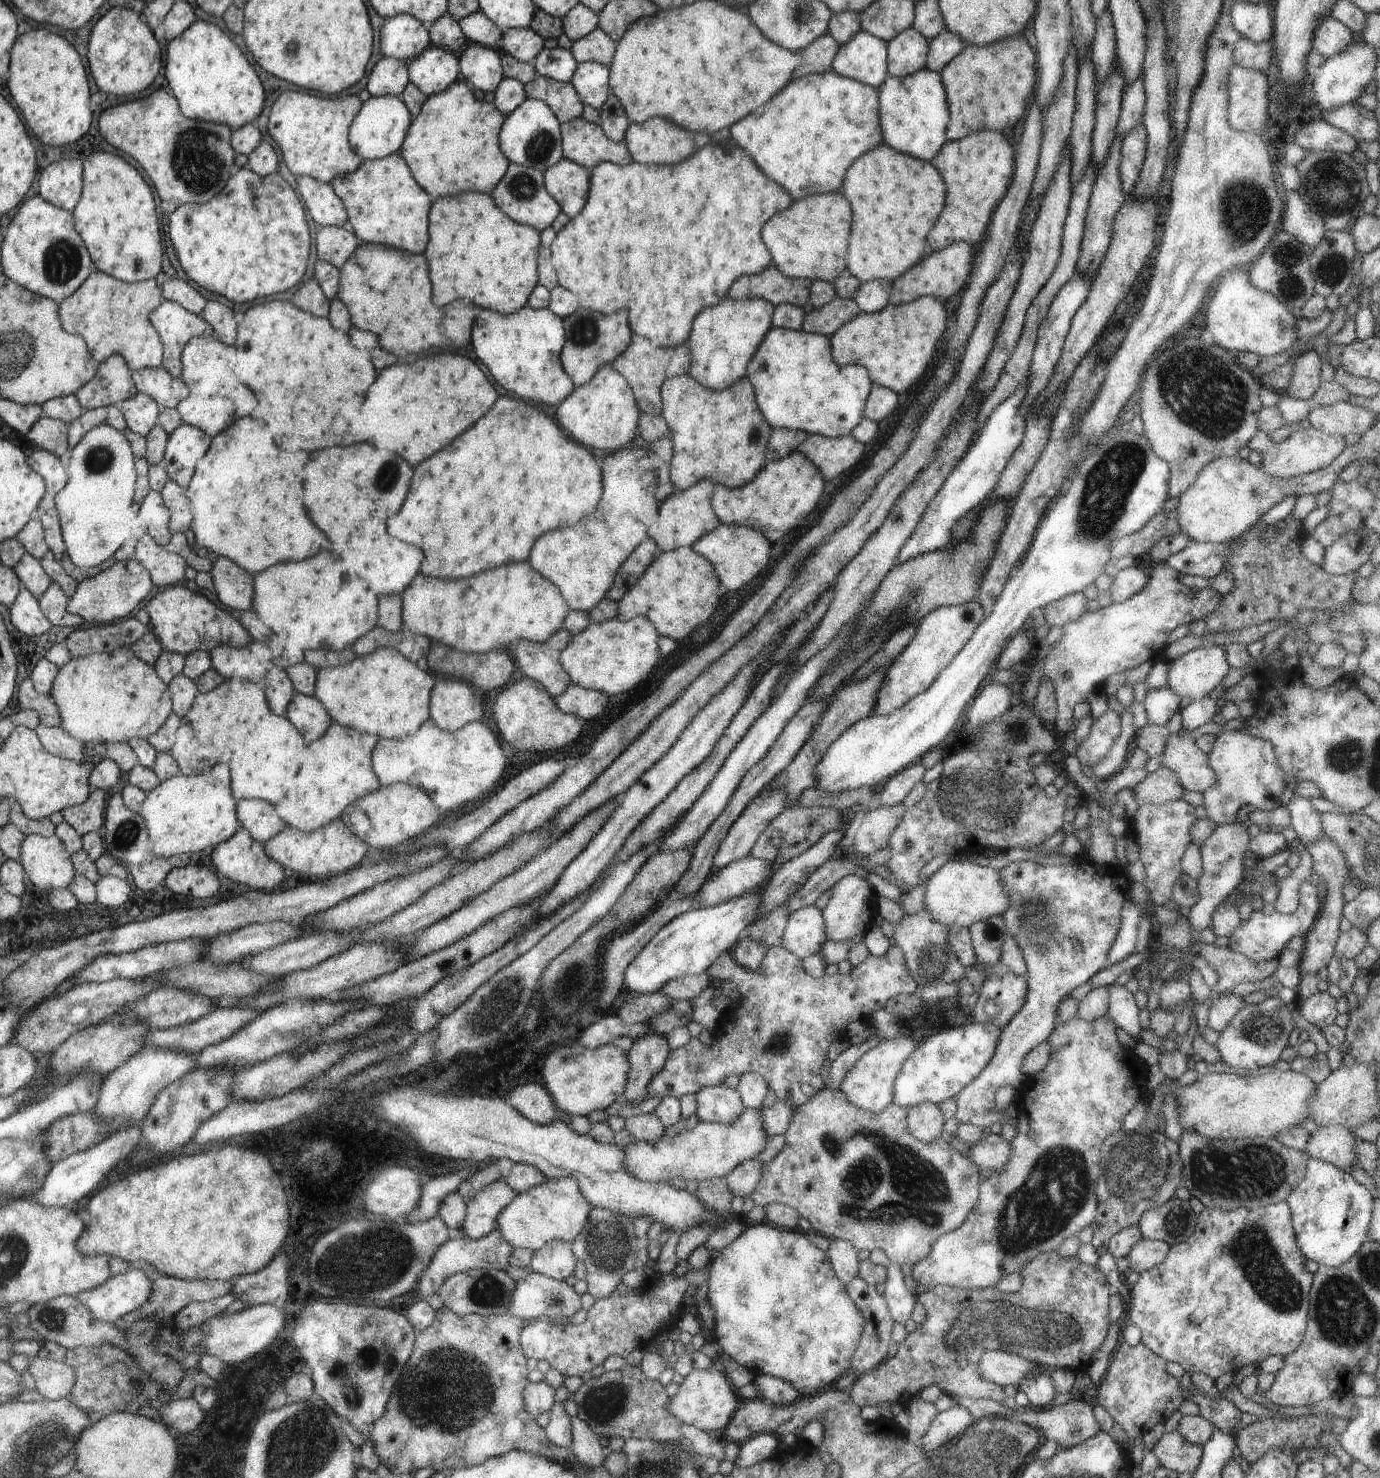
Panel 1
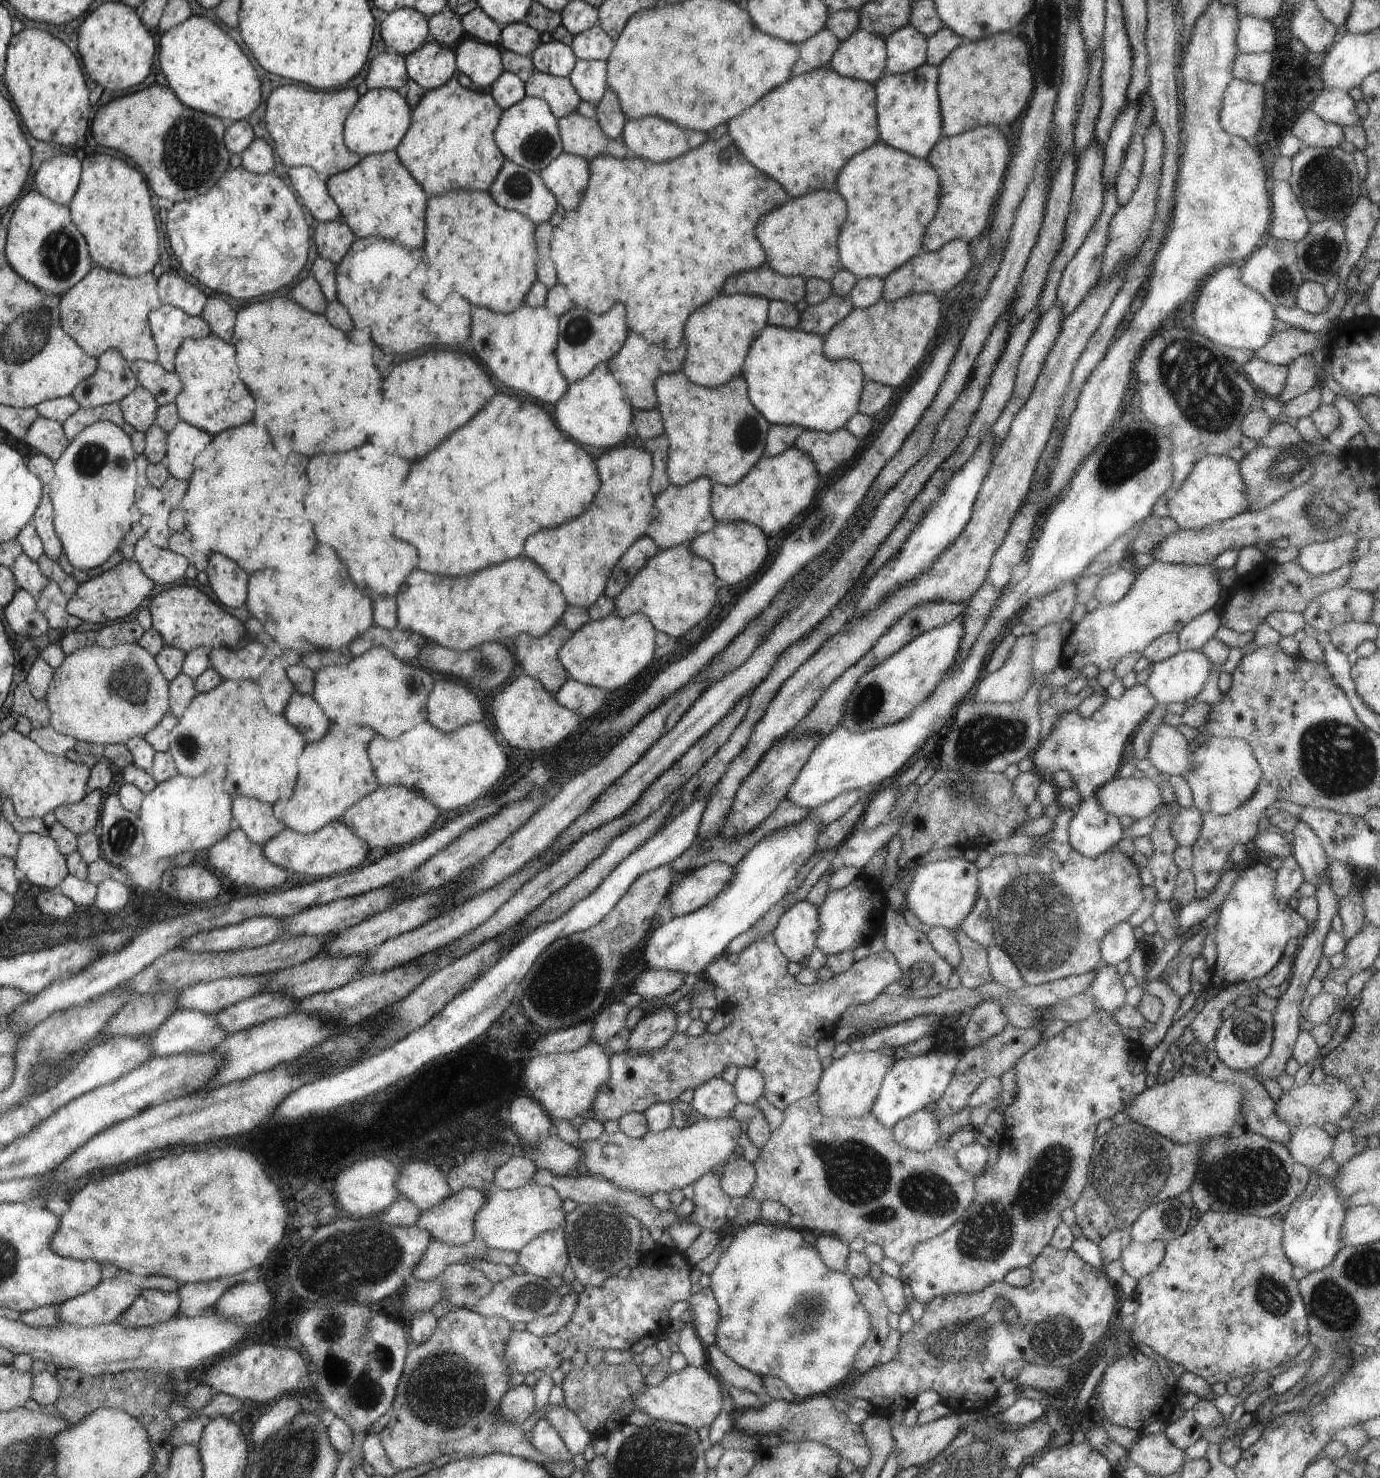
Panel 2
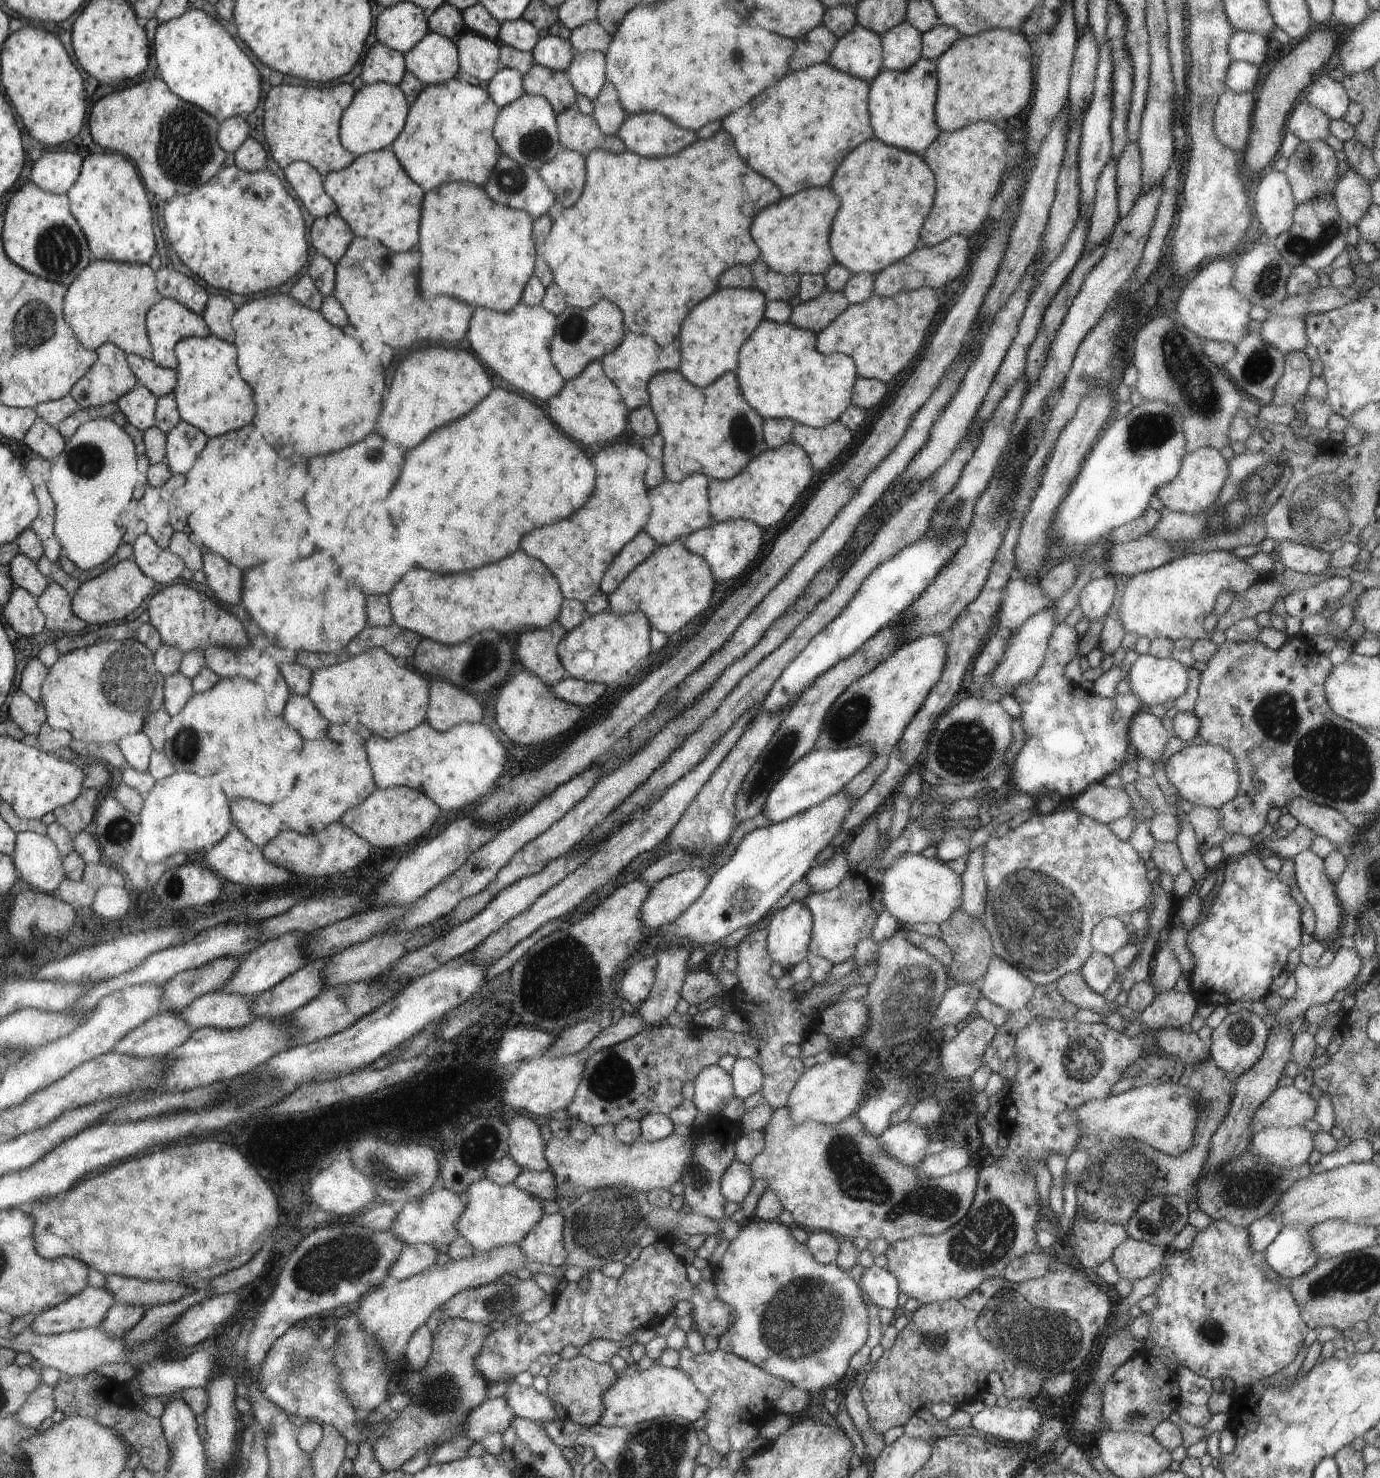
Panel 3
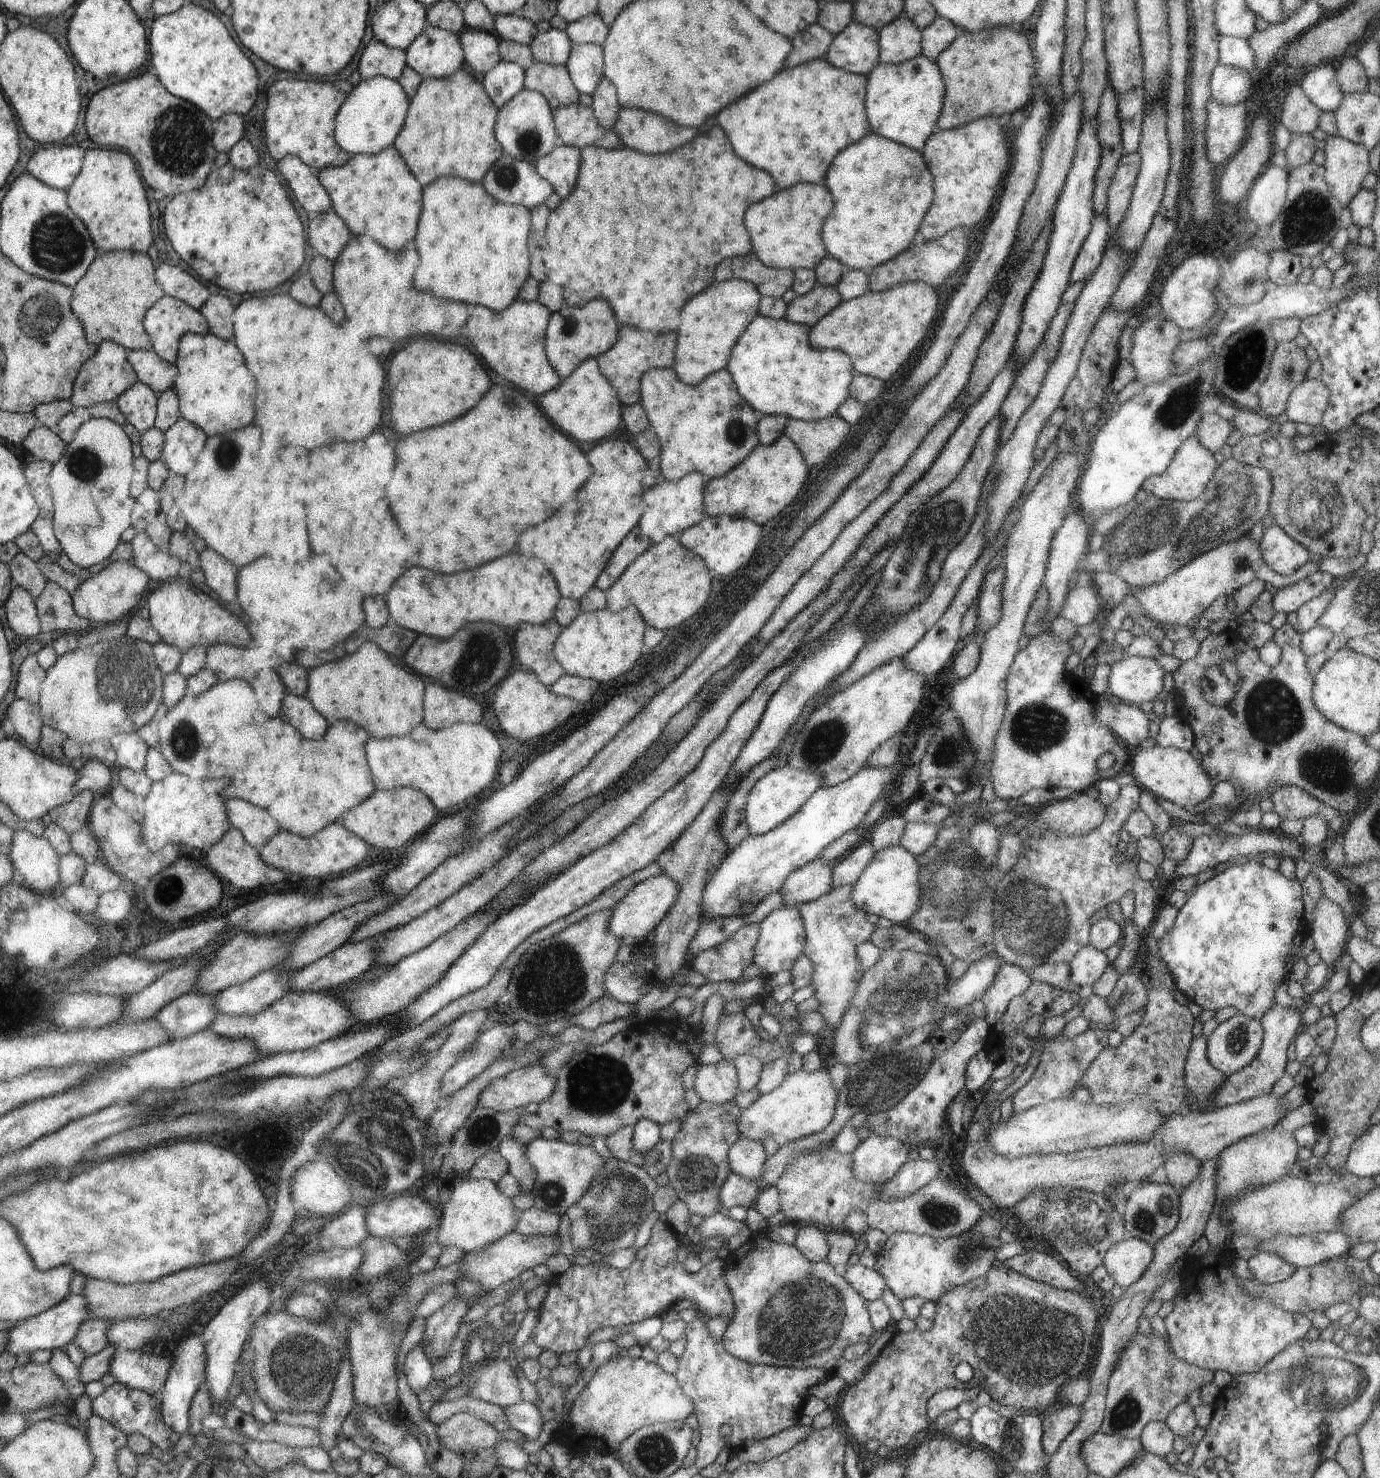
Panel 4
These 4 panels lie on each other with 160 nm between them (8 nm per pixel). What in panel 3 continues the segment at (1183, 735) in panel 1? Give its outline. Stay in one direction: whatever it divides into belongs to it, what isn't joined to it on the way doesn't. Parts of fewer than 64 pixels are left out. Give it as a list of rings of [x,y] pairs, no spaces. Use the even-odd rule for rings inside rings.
[[[1136,713],[1129,722],[1127,742],[1132,754],[1148,758],[1154,763],[1164,759],[1162,750],[1168,742],[1168,732],[1162,725],[1161,718],[1152,713]]]

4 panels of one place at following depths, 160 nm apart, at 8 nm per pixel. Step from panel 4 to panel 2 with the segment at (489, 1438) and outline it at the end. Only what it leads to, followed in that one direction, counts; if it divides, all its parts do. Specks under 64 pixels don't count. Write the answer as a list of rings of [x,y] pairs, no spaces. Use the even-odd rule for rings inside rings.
[[[524,1384],[511,1388],[499,1404],[501,1417],[511,1425],[521,1425],[534,1410],[534,1388]]]

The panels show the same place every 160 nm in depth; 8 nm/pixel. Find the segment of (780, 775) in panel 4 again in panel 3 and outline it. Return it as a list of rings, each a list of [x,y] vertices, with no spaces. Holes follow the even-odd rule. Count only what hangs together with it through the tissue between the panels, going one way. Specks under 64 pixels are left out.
[[[871,745],[843,748],[840,750],[817,750],[805,754],[785,772],[785,775],[772,787],[767,796],[762,815],[771,823],[782,823],[794,815],[807,811],[820,804],[845,786],[868,766],[876,754]]]

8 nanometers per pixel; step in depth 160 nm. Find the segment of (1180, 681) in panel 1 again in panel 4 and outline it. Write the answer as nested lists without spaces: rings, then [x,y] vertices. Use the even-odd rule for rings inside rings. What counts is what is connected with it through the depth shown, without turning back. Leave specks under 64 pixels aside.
[[[1131,656],[1120,659],[1110,667],[1108,692],[1114,699],[1140,706],[1142,702],[1156,699],[1165,673],[1156,660],[1148,657]]]

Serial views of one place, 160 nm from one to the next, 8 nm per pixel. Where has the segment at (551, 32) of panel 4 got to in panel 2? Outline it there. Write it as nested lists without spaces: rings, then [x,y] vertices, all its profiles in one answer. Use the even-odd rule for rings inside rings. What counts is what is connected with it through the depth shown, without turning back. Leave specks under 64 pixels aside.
[[[554,40],[548,43],[541,42],[529,57],[536,71],[557,77],[569,77],[578,59],[570,45]]]

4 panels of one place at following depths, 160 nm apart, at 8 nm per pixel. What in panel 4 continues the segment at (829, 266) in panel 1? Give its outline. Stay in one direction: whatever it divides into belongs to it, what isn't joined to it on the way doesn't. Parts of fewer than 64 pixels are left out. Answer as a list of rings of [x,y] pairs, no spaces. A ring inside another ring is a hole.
[[[796,184],[796,188],[780,190],[776,196],[752,204],[744,224],[752,232],[752,253],[770,268],[812,269],[828,257],[822,228],[826,216],[834,208],[832,196],[822,184]]]

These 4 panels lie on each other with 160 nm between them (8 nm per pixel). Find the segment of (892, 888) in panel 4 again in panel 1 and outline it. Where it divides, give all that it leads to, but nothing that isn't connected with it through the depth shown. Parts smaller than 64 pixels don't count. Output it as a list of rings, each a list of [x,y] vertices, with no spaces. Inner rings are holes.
[[[951,859],[926,882],[924,905],[932,920],[943,926],[970,928],[976,922],[984,922],[992,916],[1002,916],[1010,906],[1010,898],[1004,892],[997,869],[978,866],[965,859]]]

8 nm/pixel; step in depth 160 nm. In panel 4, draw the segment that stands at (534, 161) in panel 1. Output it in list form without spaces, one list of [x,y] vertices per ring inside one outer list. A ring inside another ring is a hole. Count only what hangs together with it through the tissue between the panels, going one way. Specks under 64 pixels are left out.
[[[522,89],[502,108],[498,108],[494,134],[503,148],[503,154],[518,160],[530,161],[533,165],[538,159],[553,151],[556,144],[554,110],[541,92]]]

